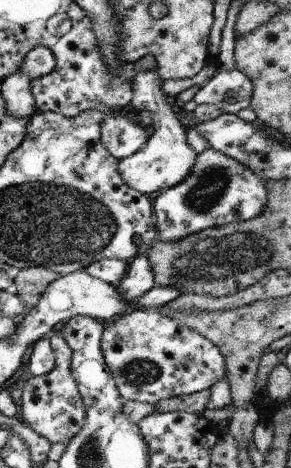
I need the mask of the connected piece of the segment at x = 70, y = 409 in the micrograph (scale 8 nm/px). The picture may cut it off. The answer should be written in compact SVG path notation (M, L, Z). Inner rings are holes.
M55 330L49 337L55 353L54 367L43 376L31 376L23 383L20 397L20 420L38 435L46 437L51 444L63 443L67 446L71 439L84 427L87 407L77 388L71 372L71 349L61 333Z

